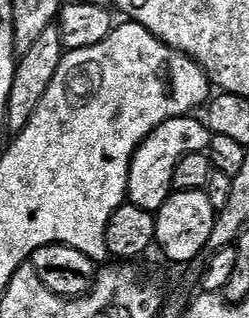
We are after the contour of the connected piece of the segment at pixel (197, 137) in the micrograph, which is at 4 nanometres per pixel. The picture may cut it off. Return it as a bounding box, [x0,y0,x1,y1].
[127,116,212,212]

